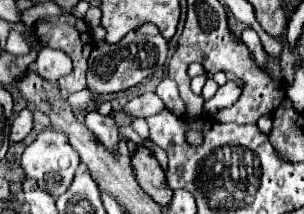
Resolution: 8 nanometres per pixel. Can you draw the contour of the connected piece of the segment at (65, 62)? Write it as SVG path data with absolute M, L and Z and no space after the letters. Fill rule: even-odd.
M40 48L38 58L34 62L34 70L44 80L56 84L62 76L68 76L72 70L72 60L54 48Z

